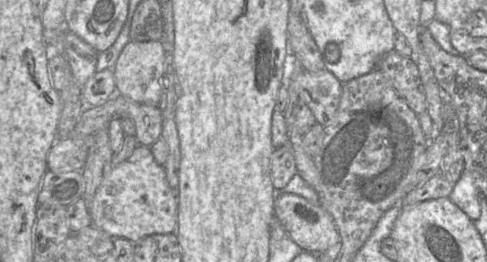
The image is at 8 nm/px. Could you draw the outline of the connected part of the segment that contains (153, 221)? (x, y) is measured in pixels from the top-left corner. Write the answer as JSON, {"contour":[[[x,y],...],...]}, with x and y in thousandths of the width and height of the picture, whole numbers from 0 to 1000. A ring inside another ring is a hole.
{"contour":[[[281,553],[281,561],[275,569],[273,584],[261,611],[253,615],[251,622],[246,622],[242,630],[230,634],[230,645],[228,645],[224,668],[216,679],[211,698],[199,721],[189,767],[183,775],[181,798],[183,798],[183,813],[185,813],[185,828],[187,828],[191,863],[216,882],[232,908],[257,908],[273,927],[281,927],[290,912],[294,912],[302,901],[314,897],[314,893],[357,889],[361,878],[361,863],[363,863],[363,805],[366,805],[363,748],[345,702],[337,630],[324,626],[314,599],[308,561],[294,557],[294,553]],[[220,794],[224,794],[228,802],[228,817],[230,817],[228,832],[214,828],[214,805]]]}

